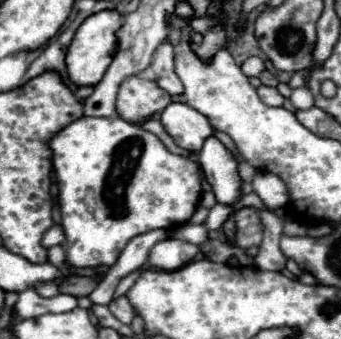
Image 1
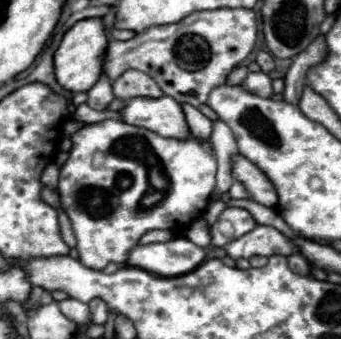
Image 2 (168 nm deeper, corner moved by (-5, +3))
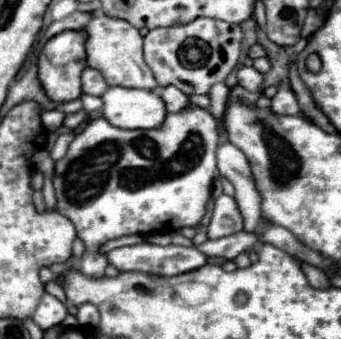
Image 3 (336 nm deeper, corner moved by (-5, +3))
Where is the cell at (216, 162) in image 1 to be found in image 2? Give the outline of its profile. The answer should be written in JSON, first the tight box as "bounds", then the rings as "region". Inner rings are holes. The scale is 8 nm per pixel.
{"bounds":[181,104,211,140],"region":[[[181,104],[181,108],[183,108],[183,114],[185,114],[185,120],[187,120],[187,126],[189,126],[191,134],[197,140],[207,140],[211,136],[211,120],[207,116],[203,116],[191,104]]]}

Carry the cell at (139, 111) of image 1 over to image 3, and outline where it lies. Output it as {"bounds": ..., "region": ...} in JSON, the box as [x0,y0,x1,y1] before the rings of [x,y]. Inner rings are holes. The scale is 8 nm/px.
{"bounds":[85,16,157,90],"region":[[[95,16],[85,28],[87,32],[87,64],[91,68],[97,68],[105,80],[107,86],[123,86],[123,88],[143,88],[143,90],[155,90],[157,80],[153,78],[149,66],[143,62],[143,36],[139,34],[137,28],[127,24],[125,20],[115,20],[109,16]]]}

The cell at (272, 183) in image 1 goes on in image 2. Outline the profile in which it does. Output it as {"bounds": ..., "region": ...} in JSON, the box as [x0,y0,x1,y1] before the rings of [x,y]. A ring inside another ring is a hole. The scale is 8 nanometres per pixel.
{"bounds":[231,154,277,206],"region":[[[241,154],[233,156],[231,174],[233,174],[233,178],[237,182],[241,182],[245,186],[247,194],[251,196],[251,200],[255,200],[255,202],[259,202],[263,206],[277,206],[277,192],[275,192],[273,184],[245,156],[241,156]]]}

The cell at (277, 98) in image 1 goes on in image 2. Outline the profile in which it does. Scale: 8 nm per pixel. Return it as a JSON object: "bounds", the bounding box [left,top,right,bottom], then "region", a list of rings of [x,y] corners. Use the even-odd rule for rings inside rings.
{"bounds":[241,72,273,98],"region":[[[249,72],[247,78],[241,82],[241,86],[243,86],[243,90],[263,96],[263,98],[269,98],[273,94],[271,92],[271,78],[265,72]]]}

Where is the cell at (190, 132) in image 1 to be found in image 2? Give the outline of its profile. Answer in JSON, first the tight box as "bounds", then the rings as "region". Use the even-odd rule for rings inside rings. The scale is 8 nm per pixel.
{"bounds":[121,96,189,138],"region":[[[171,96],[131,98],[121,108],[121,120],[131,126],[147,128],[165,138],[189,136],[189,126],[185,122],[181,104],[175,102]]]}

